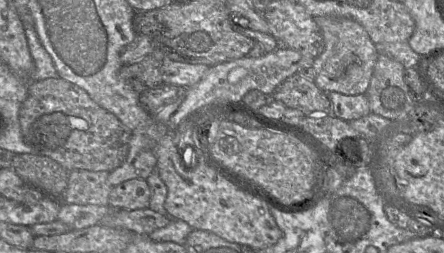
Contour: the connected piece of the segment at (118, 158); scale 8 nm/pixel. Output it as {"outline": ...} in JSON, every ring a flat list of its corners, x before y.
{"outline":[[60,77,29,82,27,97,19,112,19,123,24,141,33,149,32,154,47,156,68,171,110,172,124,163,129,152,132,132,114,114,94,102,85,90]]}

